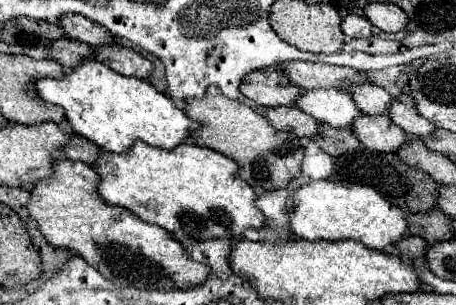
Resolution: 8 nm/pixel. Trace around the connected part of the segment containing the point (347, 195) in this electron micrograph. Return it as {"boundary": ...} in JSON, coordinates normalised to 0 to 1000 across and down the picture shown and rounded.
{"boundary":[[[689,593],[640,639],[636,738],[649,777],[671,790],[776,784],[811,816],[846,816],[890,770],[895,725],[877,679],[846,659],[807,607],[763,593]]]}

